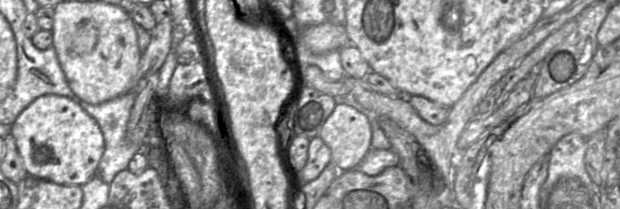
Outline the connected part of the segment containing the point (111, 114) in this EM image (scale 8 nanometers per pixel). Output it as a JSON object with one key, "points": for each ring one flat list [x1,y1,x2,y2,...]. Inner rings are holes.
{"points":[[54,85,50,86,51,90,56,91,58,95,68,97,77,102,98,123,104,137,104,153,98,163,96,175,104,182,110,184,120,171,127,169,131,158,140,150,140,147,132,147,126,139,127,124,137,93,126,91,111,100,92,105,80,100,70,89,69,85,64,86,64,88]]}

